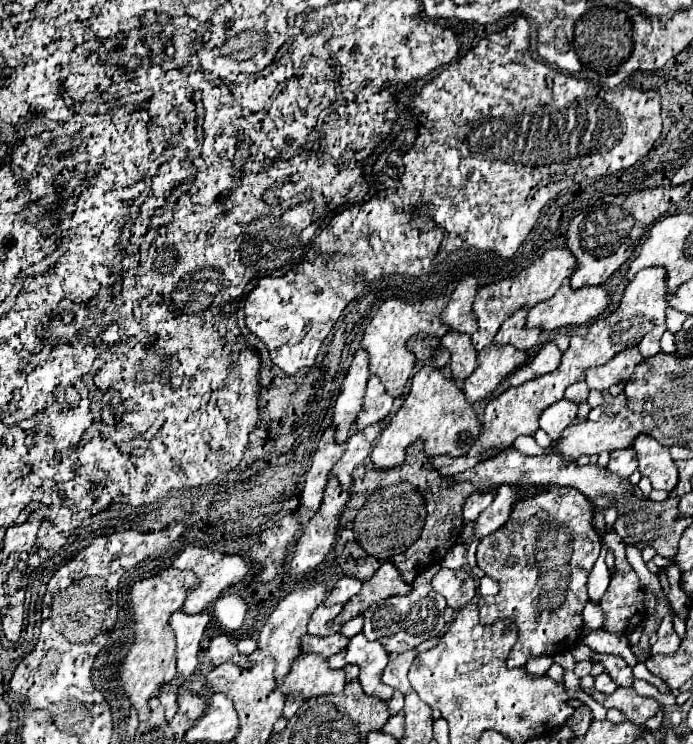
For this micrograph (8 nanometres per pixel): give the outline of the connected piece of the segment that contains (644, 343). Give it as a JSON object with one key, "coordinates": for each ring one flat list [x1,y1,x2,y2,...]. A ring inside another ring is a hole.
{"coordinates":[[660,325,660,327,654,327,650,333,646,333,642,337,642,341,636,345,642,357,652,357,652,355,660,353,660,337,662,337,664,331,666,331,666,327]]}

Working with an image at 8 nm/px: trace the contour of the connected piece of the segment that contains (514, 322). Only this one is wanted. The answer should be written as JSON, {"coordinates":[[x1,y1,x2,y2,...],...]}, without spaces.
{"coordinates":[[516,311,512,317,508,317,502,327,498,329,494,343,496,345,512,345,518,351,526,351,530,349,540,335,540,329,526,329,524,327,526,321,526,311]]}

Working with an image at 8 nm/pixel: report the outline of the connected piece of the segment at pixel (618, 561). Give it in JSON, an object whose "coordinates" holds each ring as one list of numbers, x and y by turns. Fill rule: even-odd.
{"coordinates":[[606,531,602,539,608,549,614,551,614,571,610,577,610,587,600,601,600,607,604,611,602,629,608,633,624,633,630,623,630,617,642,613,644,589,638,581,638,575,626,561,626,543,614,531]]}

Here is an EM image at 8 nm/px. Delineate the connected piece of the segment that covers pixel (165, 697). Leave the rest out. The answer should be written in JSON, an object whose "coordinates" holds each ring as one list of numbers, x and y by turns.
{"coordinates":[[162,689,162,693,158,695,158,701,164,705,164,709,166,709,166,719,170,721,170,719,176,715,176,709,178,709,176,695,174,695,170,689]]}

